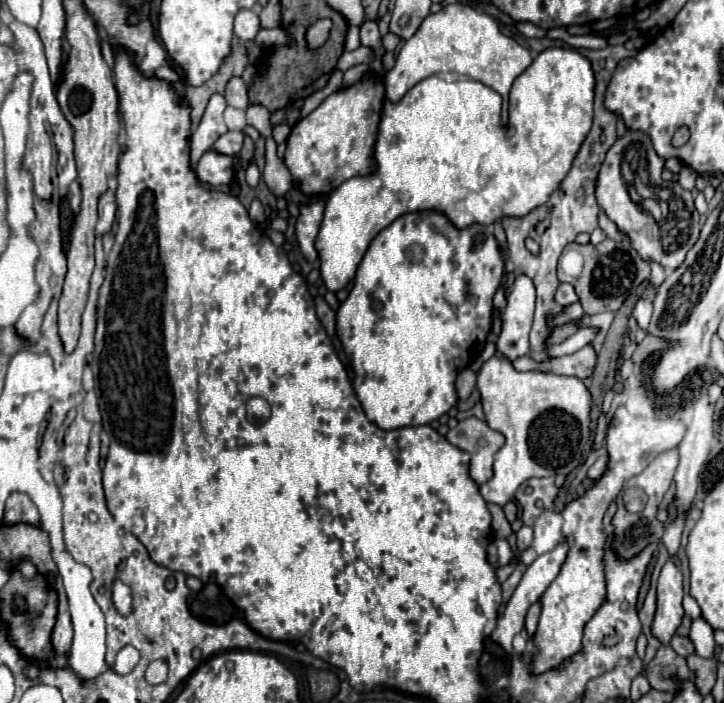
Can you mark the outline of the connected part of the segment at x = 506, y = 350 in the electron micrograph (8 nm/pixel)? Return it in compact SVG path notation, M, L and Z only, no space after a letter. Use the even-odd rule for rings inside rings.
M520 275L514 281L510 295L506 297L506 307L502 311L502 333L498 337L498 351L516 359L530 351L528 335L534 317L534 285L526 275Z

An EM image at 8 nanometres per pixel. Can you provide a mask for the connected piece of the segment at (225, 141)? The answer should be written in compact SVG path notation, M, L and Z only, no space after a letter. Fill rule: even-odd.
M232 131L232 133L224 133L216 143L214 143L214 151L218 151L220 155L238 155L242 149L242 141L244 141L244 133L240 131Z

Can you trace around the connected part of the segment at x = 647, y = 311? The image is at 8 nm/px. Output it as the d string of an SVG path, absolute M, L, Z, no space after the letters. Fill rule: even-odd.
M638 299L632 315L636 317L640 329L648 329L648 323L650 323L650 317L652 317L652 301L650 299Z

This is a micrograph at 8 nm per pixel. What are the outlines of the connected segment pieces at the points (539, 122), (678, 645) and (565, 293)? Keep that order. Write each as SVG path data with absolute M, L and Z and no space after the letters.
M552 47L542 51L514 81L508 127L500 121L500 95L474 79L450 83L432 75L414 85L398 103L384 101L374 143L376 171L344 181L330 193L324 209L316 239L324 285L334 293L344 289L354 279L354 271L372 239L400 215L432 209L446 215L456 229L466 229L474 223L492 225L502 217L522 217L538 209L568 175L578 147L592 127L594 87L594 73L586 57L574 49Z
M674 637L672 641L670 641L670 645L672 645L672 649L680 655L680 657L688 657L690 653L694 653L694 647L692 647L692 643L690 643L690 639L688 637Z
M562 283L556 291L556 301L560 305L572 305L572 303L578 303L580 299L578 299L578 295L570 283Z

